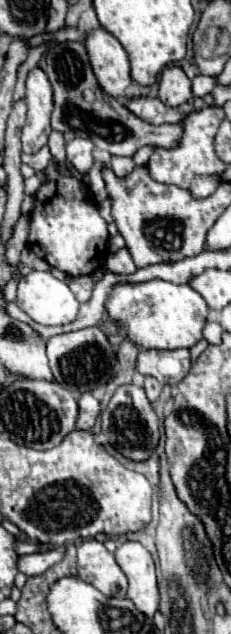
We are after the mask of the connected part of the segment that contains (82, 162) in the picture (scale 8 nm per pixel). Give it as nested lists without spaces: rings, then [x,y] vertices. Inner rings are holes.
[[[75,137],[71,143],[67,143],[67,161],[75,171],[89,173],[93,167],[93,143],[83,137]]]

